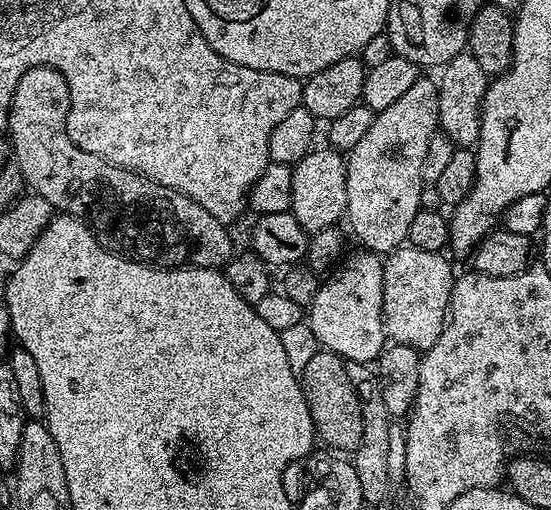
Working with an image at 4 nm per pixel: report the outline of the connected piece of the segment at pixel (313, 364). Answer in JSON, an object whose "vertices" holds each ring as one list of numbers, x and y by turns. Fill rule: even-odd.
{"vertices":[[317,350,303,364,303,372,298,373,299,384,303,388,303,397,309,406,313,418,316,437,323,440,328,449,339,454,354,453,361,442,361,402,349,374,344,358,335,352]]}

